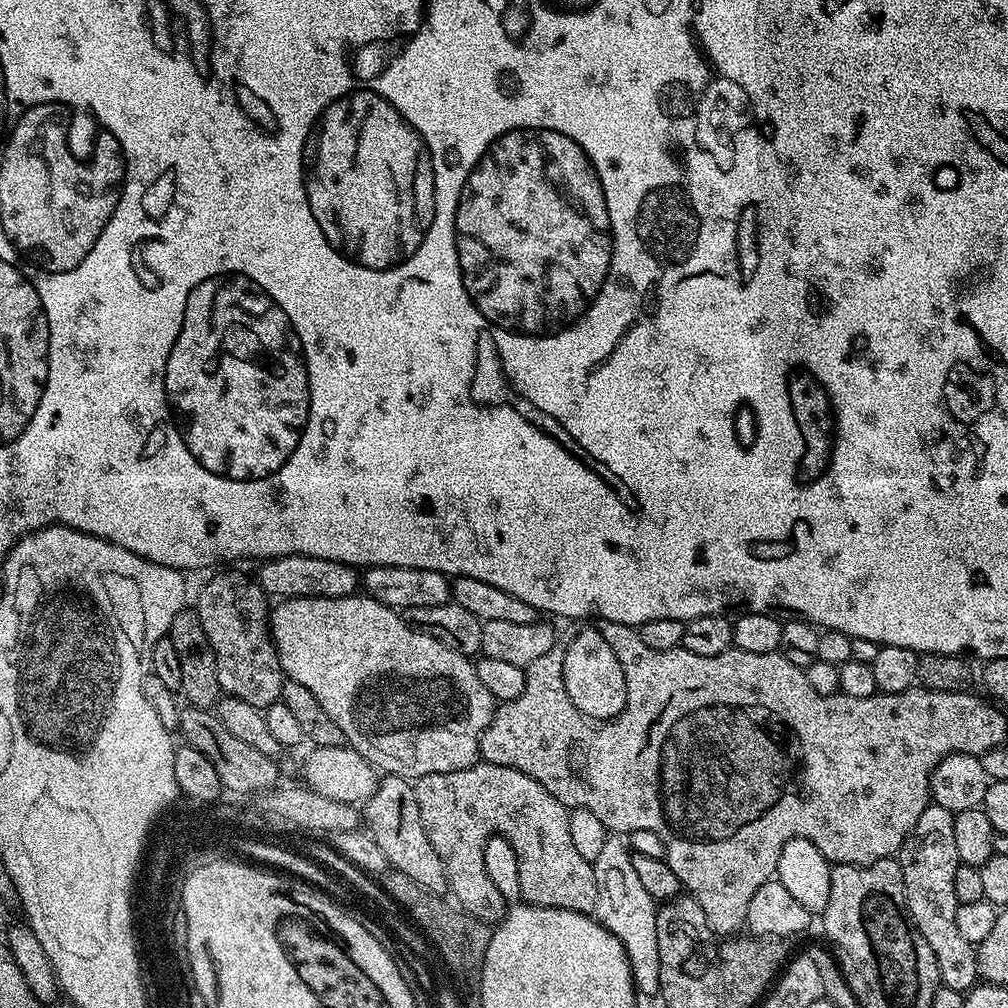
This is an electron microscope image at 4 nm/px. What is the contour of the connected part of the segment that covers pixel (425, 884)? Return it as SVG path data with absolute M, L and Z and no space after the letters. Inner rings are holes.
M385 775L379 781L376 793L363 805L362 816L366 824L368 820L367 831L371 833L373 844L386 854L395 871L406 874L406 878L414 878L414 882L428 892L440 894L448 888L448 875L442 866L442 858L438 858L434 846L430 846L430 838L426 838L422 826L422 814L418 814L413 781L405 780L403 776Z

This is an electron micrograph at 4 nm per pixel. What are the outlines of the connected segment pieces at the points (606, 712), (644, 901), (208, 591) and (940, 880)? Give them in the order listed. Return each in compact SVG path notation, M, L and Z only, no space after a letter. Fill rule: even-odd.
M597 627L586 628L580 631L570 642L567 641L563 656L563 681L566 683L566 692L576 709L593 722L612 720L621 713L626 704L626 678L622 664L614 654L612 644L606 642Z
M610 836L598 858L593 860L598 902L595 917L615 934L626 950L631 964L632 980L639 995L656 996L660 991L660 974L657 934L657 903L643 889L632 862L627 843L618 836Z
M228 570L217 571L220 573L201 590L200 597L194 604L194 610L214 650L221 693L264 710L269 704L275 704L280 700L280 691L286 679L282 666L278 662L276 644L272 641L270 631L270 597L262 590L259 579L252 577L251 580L244 572L224 571Z
M929 803L928 808L922 810L918 822L914 822L906 842L899 850L898 859L902 870L908 916L912 919L912 924L918 930L918 934L922 934L922 938L926 938L926 946L930 946L930 950L934 950L934 958L938 962L940 971L941 985L950 990L967 993L977 983L978 969L976 948L970 942L966 942L966 938L962 938L962 934L958 934L958 926L954 919L957 906L954 898L954 874L961 863L958 858L958 845L954 843L954 813L937 804Z

